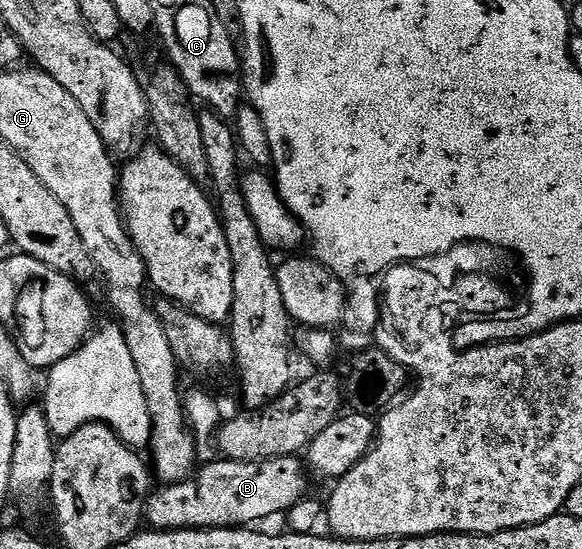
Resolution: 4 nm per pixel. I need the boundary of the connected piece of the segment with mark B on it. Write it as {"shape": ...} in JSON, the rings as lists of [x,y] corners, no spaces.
{"shape":[[[299,455],[275,456],[269,460],[219,459],[205,468],[197,467],[186,480],[164,484],[157,492],[155,489],[146,505],[147,523],[152,523],[149,525],[156,530],[252,526],[255,520],[288,513],[309,495],[309,473]]]}

